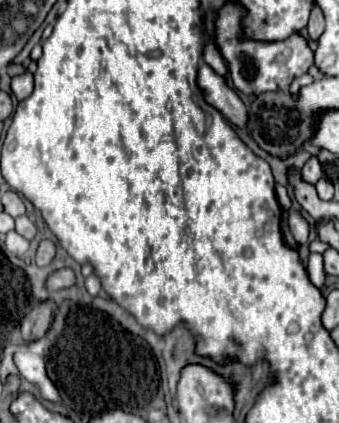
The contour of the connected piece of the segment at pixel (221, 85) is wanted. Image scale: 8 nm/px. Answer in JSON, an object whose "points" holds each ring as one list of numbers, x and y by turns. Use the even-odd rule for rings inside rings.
{"points":[[207,63,199,65,197,71,197,85,203,91,205,101,211,107,217,107,217,111,231,121,237,127,245,127,247,123,247,109,239,95,225,83,221,75,217,75]]}

